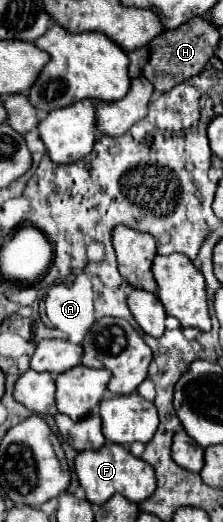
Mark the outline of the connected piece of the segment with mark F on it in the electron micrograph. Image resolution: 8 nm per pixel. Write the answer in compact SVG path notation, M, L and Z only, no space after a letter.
M106 443L98 451L78 453L76 461L74 461L74 469L78 475L80 487L86 491L86 499L90 503L98 503L98 505L106 503L114 493L124 495L132 503L142 503L156 489L154 469L146 461L134 457L126 447L116 445L116 443Z

